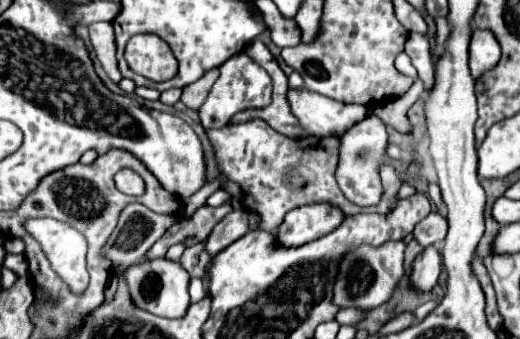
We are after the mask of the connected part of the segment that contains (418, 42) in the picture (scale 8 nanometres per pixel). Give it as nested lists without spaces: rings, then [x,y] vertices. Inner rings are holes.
[[[410,33],[410,35],[408,35],[408,41],[406,41],[406,45],[404,45],[404,51],[406,51],[408,57],[412,59],[412,65],[416,67],[418,77],[424,81],[424,87],[430,89],[434,65],[432,65],[432,57],[430,57],[428,37],[426,37],[426,35]]]

